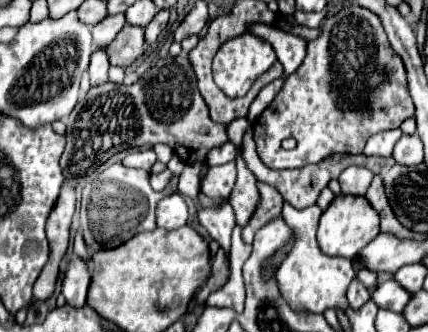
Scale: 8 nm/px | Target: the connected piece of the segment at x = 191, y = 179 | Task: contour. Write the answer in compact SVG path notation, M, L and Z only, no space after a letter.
M185 165L183 173L179 175L179 193L191 197L193 201L197 201L197 191L199 191L199 173L201 173L201 167L195 165Z

